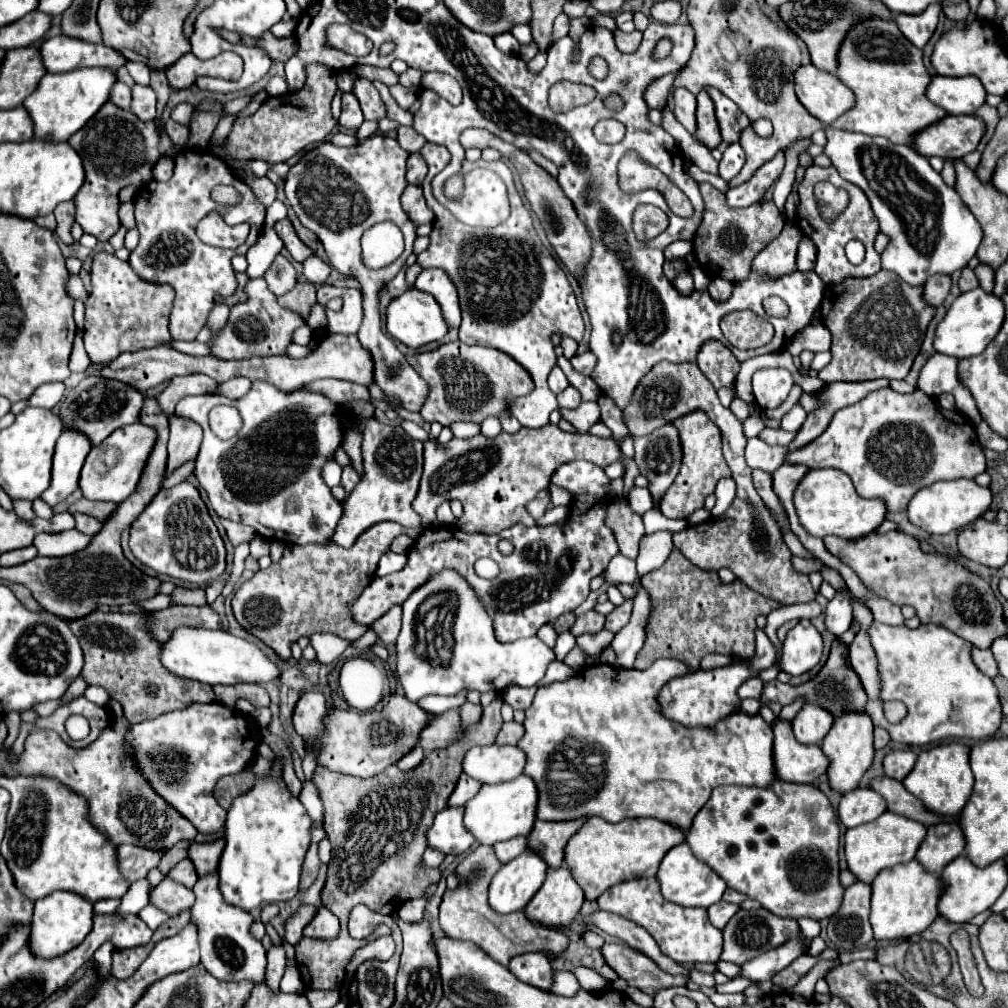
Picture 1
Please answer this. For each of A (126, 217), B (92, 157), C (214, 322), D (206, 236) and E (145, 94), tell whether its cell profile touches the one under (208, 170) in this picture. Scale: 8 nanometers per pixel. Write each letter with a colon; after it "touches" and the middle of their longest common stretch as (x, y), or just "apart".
A: touches (134, 214)
B: touches (146, 183)
C: touches (210, 309)
D: touches (227, 223)
E: apart

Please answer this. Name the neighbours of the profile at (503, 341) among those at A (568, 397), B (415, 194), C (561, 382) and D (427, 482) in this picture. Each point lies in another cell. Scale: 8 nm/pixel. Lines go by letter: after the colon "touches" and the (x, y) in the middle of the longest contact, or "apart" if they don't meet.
A: touches (556, 400)
B: touches (427, 204)
C: touches (547, 380)
D: touches (535, 427)

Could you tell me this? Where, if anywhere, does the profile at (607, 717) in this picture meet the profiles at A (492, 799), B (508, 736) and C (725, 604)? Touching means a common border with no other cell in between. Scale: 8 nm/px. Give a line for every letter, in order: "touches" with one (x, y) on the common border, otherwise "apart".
A: touches (536, 790)
B: touches (522, 735)
C: touches (665, 658)

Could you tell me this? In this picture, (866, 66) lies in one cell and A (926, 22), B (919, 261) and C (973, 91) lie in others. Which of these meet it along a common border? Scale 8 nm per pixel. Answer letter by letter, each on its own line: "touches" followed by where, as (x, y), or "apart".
A: touches (905, 36)
B: touches (870, 135)
C: touches (931, 100)

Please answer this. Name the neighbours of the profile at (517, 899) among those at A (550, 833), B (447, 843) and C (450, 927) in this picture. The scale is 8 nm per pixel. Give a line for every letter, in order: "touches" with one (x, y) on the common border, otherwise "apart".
A: touches (539, 855)
B: apart
C: touches (488, 901)

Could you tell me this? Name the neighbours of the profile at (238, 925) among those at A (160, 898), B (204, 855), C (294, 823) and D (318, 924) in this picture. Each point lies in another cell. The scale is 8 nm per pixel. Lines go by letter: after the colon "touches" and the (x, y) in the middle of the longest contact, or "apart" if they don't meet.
A: touches (194, 898)
B: touches (207, 874)
C: touches (224, 899)
D: apart

